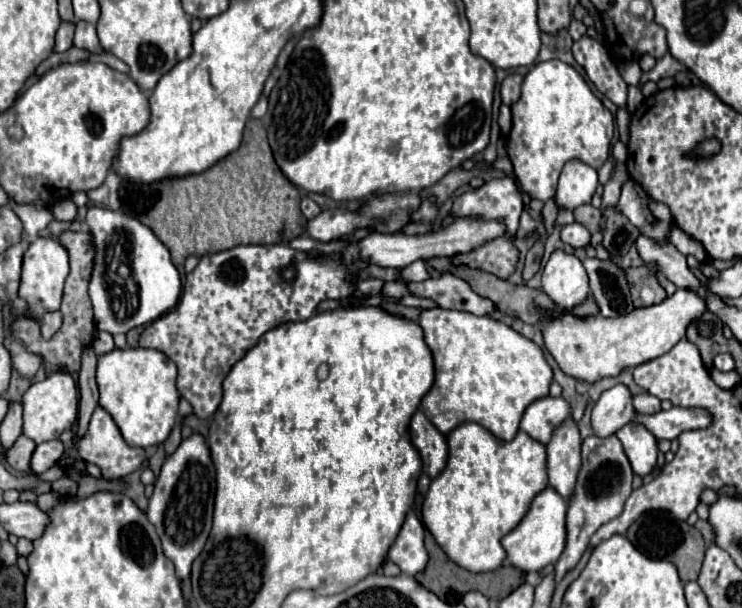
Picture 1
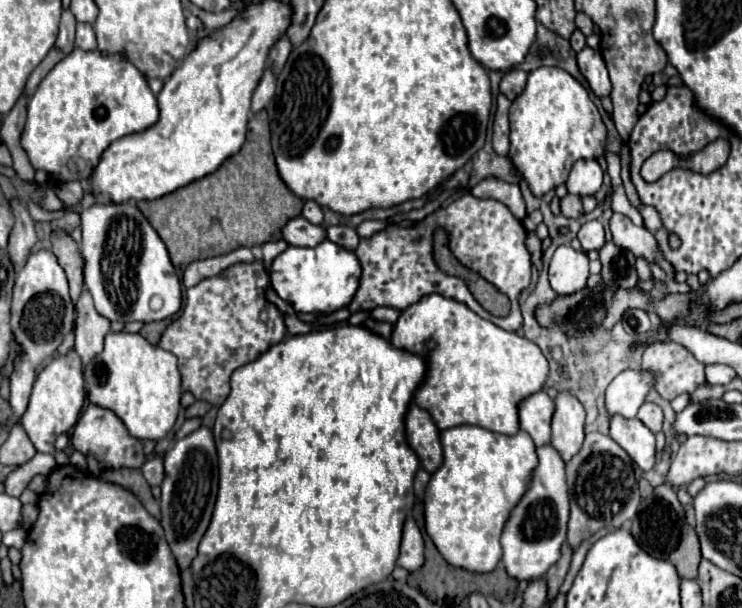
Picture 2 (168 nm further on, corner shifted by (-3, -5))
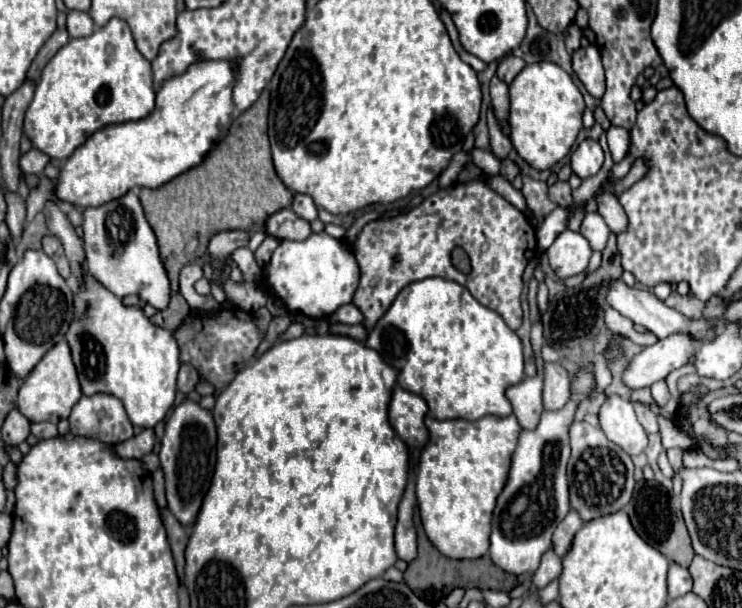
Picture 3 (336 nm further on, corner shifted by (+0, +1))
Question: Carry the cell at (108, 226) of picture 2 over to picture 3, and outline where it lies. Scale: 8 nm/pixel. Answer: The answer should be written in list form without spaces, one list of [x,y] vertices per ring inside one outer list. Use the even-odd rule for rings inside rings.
[[[129,190],[125,196],[111,200],[107,204],[101,204],[97,208],[85,208],[83,210],[83,242],[85,242],[85,256],[87,256],[87,272],[109,292],[113,292],[117,298],[125,296],[139,296],[139,300],[151,304],[157,310],[165,310],[171,300],[171,286],[167,278],[167,270],[159,256],[159,246],[153,228],[145,220],[139,196],[135,190]]]

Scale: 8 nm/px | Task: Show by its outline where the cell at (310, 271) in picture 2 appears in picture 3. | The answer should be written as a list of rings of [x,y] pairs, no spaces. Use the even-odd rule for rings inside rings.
[[[325,232],[311,234],[303,242],[281,240],[269,260],[267,274],[275,296],[279,296],[289,310],[303,312],[309,318],[331,316],[339,306],[349,304],[359,280],[357,260],[353,260],[349,246]]]

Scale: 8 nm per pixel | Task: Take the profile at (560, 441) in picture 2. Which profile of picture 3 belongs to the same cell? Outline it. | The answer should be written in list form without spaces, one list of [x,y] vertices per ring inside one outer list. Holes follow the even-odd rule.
[[[545,364],[545,386],[543,386],[543,406],[545,410],[563,408],[569,402],[571,392],[571,376],[559,364]]]

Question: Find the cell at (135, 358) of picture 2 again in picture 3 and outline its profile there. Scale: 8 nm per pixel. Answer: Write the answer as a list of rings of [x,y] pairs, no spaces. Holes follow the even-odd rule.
[[[87,278],[87,284],[79,292],[81,302],[87,306],[87,312],[71,322],[67,330],[67,342],[73,352],[73,362],[77,366],[81,392],[85,396],[93,394],[113,394],[121,398],[125,412],[133,426],[155,428],[171,410],[177,392],[177,372],[179,372],[179,348],[173,340],[173,332],[157,328],[149,318],[135,306],[123,306],[117,296],[105,290],[101,284]]]

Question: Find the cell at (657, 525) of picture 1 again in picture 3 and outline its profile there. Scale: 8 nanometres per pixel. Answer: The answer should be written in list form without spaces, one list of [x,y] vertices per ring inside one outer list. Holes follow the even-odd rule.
[[[645,482],[645,486],[633,496],[631,504],[625,508],[633,528],[637,530],[637,534],[647,542],[653,544],[653,548],[657,548],[661,554],[665,554],[669,560],[681,564],[681,566],[689,566],[693,560],[693,548],[691,548],[691,538],[687,534],[685,522],[681,512],[673,512],[671,510],[671,502],[669,502],[669,492],[659,486],[657,482]]]

